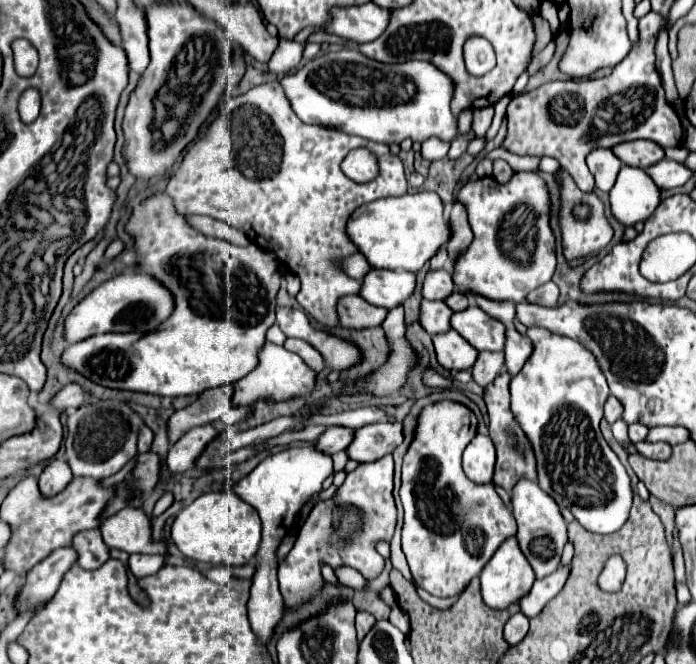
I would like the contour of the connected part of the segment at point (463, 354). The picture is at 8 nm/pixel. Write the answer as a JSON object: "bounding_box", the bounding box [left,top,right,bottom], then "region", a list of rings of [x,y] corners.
{"bounding_box":[432,330,478,372],"region":[[[456,330],[436,334],[432,336],[432,342],[440,366],[444,366],[450,372],[466,370],[472,366],[472,362],[476,362],[478,350],[472,350],[472,346],[468,346],[468,342],[464,342],[464,338],[456,334]]]}

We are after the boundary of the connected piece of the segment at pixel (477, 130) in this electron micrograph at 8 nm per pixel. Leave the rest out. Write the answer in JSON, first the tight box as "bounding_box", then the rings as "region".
{"bounding_box":[472,106,494,136],"region":[[[488,106],[488,108],[480,108],[480,110],[474,112],[472,128],[474,128],[474,134],[476,134],[476,136],[484,136],[484,134],[486,134],[486,130],[490,128],[492,116],[494,116],[494,108],[492,108],[492,106]]]}

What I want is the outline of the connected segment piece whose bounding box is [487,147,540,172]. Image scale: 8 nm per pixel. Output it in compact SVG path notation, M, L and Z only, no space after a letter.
M497 148L493 150L487 158L492 161L498 158L504 159L511 168L515 171L538 171L538 164L540 162L540 158L535 156L519 156L516 154L512 154L508 150L504 148Z

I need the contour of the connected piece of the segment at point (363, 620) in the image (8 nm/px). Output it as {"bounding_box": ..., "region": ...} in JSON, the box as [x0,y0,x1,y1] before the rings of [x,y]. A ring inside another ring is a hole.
{"bounding_box":[356,612,376,640],"region":[[[358,612],[356,614],[356,630],[358,630],[358,640],[362,640],[366,636],[366,632],[374,626],[376,618],[370,614],[370,612]]]}

